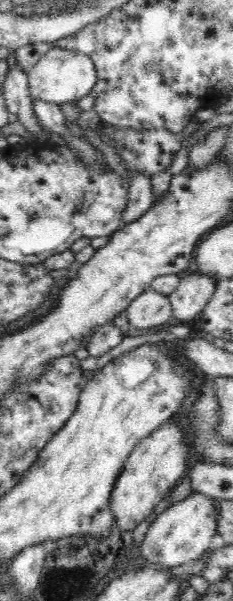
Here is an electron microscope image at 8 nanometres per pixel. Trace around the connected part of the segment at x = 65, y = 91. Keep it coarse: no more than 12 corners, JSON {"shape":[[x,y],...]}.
{"shape":[[52,47],[31,69],[29,96],[59,106],[97,83],[87,54]]}

